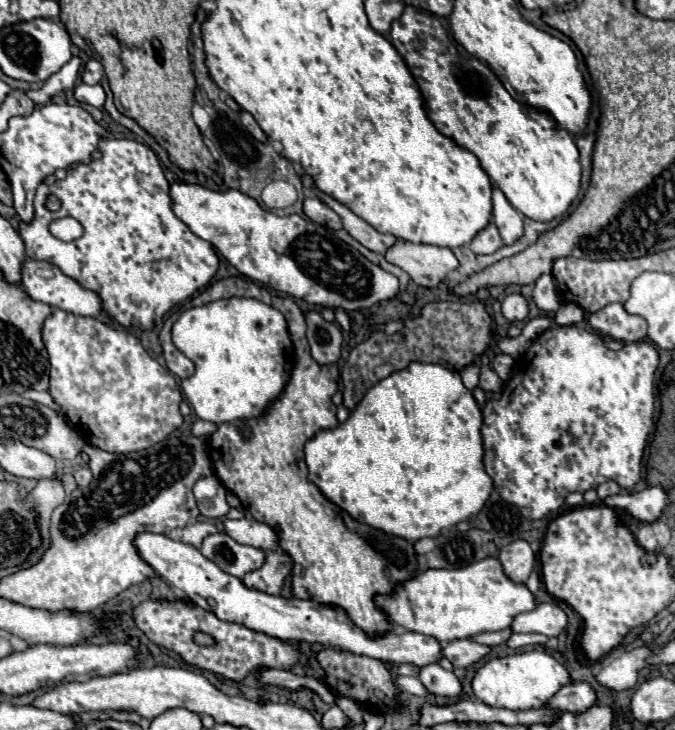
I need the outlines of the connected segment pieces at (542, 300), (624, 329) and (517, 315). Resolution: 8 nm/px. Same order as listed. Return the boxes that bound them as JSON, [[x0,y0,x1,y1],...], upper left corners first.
[[532,275,562,311],[588,303,648,343],[502,293,528,321]]

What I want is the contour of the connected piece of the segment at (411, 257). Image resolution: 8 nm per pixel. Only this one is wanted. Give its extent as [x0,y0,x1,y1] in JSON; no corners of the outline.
[386,241,460,289]

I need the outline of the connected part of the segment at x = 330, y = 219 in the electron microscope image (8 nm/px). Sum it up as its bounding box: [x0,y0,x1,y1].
[304,199,342,229]

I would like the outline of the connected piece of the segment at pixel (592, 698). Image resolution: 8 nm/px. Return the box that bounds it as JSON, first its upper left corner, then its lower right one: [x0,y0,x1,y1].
[548,683,598,713]

